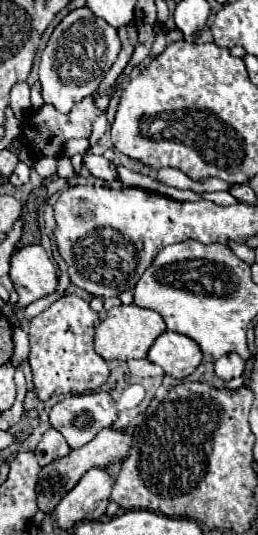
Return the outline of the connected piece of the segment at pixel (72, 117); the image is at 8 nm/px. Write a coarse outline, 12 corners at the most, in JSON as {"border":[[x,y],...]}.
{"border":[[93,97],[69,113],[43,103],[23,123],[27,147],[59,157],[69,139],[87,139],[99,115]]}

